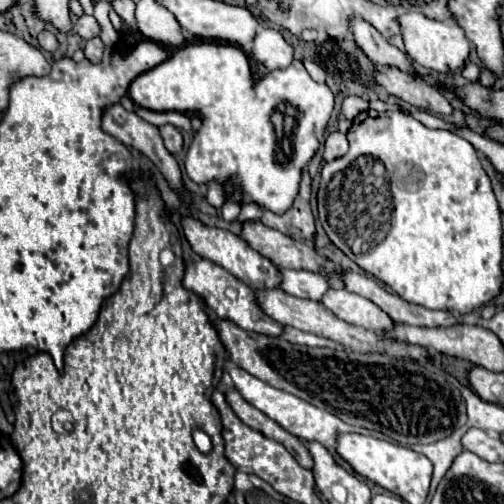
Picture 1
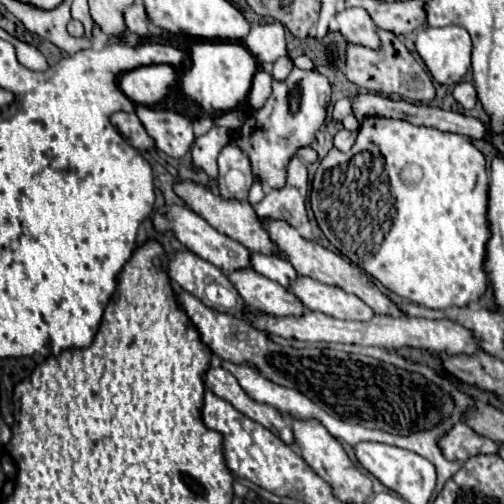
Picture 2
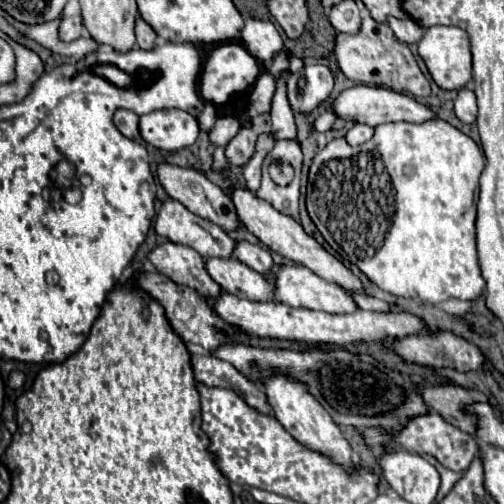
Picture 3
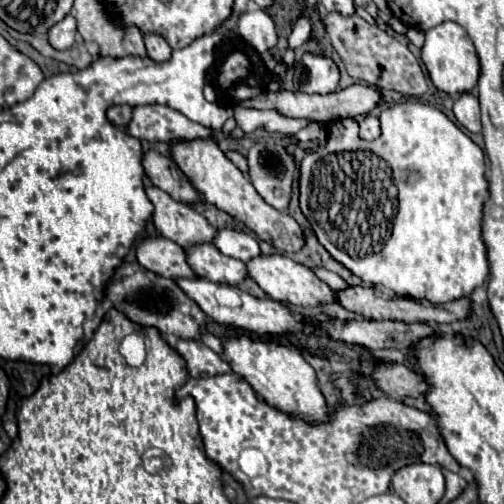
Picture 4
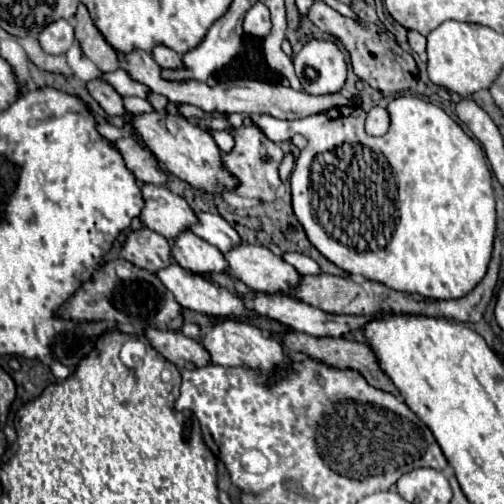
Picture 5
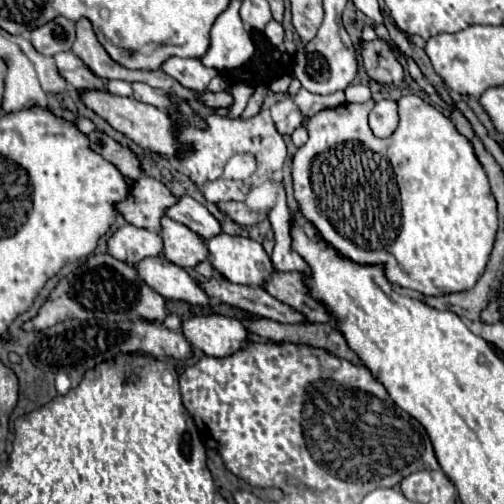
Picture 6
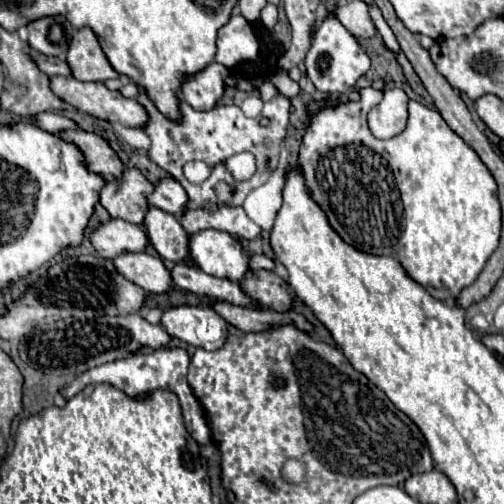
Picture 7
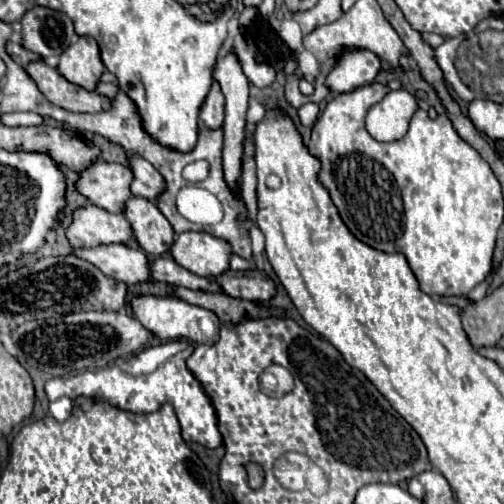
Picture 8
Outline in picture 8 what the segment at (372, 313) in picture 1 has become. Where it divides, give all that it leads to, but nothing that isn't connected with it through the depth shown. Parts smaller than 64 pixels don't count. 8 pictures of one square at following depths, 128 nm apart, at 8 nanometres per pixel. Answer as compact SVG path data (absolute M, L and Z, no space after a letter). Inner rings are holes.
M184 232L176 236L170 254L192 274L216 278L230 268L232 248L226 240L208 232Z

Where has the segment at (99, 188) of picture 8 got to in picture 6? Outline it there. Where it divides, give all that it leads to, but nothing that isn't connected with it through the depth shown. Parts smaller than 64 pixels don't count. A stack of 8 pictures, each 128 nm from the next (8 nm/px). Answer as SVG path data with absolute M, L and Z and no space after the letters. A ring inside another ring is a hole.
M142 176L132 184L128 200L118 204L120 214L134 226L160 232L160 218L178 198L160 182L150 176Z

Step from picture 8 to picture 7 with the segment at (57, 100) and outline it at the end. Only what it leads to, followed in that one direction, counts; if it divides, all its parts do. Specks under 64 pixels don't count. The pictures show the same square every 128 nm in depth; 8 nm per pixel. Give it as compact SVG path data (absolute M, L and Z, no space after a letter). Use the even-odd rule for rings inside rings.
M54 76L50 80L52 80L52 90L56 92L56 96L60 96L64 102L68 102L70 106L74 106L80 112L86 112L86 114L106 120L110 124L122 124L128 128L144 128L148 122L148 114L146 114L144 106L140 106L132 98L124 98L120 92L108 90L102 82L82 82L82 80L64 78L64 76Z

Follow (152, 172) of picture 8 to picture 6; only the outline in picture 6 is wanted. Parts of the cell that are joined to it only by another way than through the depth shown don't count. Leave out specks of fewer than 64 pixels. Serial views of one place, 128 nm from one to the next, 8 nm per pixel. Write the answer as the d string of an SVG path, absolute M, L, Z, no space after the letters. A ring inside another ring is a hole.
M182 196L178 200L178 204L168 210L168 216L172 220L188 226L196 234L200 234L204 240L210 240L210 238L222 234L220 222L208 212L208 208L204 204L196 202L190 196Z

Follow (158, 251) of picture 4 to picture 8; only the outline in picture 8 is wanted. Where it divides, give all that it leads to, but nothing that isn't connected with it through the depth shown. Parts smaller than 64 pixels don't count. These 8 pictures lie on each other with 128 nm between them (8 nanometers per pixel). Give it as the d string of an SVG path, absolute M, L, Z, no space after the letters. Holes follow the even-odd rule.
M84 206L74 212L74 222L66 232L72 246L94 248L106 244L126 244L134 240L124 214L112 214L98 206Z

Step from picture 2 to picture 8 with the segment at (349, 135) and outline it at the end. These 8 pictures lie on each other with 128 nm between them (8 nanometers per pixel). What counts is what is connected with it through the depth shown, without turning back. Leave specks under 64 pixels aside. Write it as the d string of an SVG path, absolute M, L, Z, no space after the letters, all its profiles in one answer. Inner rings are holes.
M404 88L400 90L392 90L384 96L382 102L374 104L366 116L366 130L368 134L378 140L378 142L392 142L392 140L400 140L406 132L408 132L408 122L410 118L414 116L414 112L418 110L418 104L416 104L416 98L414 94L406 92Z

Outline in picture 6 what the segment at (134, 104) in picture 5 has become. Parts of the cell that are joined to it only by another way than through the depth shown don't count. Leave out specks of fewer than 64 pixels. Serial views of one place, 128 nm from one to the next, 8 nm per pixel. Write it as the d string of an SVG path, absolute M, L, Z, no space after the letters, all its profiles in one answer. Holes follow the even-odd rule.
M110 80L110 82L106 84L106 88L108 88L108 92L110 92L110 94L118 94L118 96L132 96L132 88L130 88L130 84L128 84L128 82L124 82L124 80Z

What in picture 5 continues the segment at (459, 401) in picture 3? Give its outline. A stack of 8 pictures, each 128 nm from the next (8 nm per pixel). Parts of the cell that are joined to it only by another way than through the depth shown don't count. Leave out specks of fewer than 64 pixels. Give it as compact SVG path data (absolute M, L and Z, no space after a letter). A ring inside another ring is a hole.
M288 332L284 336L284 344L296 352L304 352L308 354L310 358L314 360L320 360L332 368L348 368L348 370L356 370L370 386L378 388L378 390L384 390L384 392L390 392L392 396L400 396L398 388L392 384L392 380L380 370L378 366L378 358L374 356L374 352L370 350L370 346L366 344L360 344L360 342L352 342L352 340L346 340L346 338L340 338L340 340L328 340L328 338L316 338L316 336L308 336L308 334L302 334L302 332Z

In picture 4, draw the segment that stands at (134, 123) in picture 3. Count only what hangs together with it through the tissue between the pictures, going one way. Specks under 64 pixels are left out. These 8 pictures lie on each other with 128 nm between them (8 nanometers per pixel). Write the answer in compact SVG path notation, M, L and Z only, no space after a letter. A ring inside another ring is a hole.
M120 104L120 106L112 106L108 110L108 120L120 128L128 128L130 120L132 120L132 108L126 106L126 104Z

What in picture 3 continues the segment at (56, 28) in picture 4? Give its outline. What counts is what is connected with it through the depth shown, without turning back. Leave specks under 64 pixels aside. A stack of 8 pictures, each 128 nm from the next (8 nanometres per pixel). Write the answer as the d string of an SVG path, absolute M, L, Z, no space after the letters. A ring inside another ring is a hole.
M66 16L60 24L60 38L64 42L72 42L76 38L80 38L82 32L82 18L80 16Z

